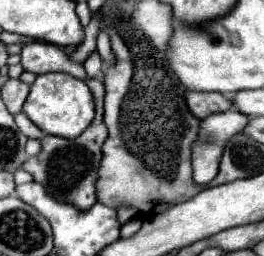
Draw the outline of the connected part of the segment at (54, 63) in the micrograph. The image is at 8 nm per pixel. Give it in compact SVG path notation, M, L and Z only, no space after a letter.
M32 42L28 46L24 46L22 50L22 62L24 70L28 72L36 72L36 74L46 74L46 72L66 72L72 74L74 78L80 80L88 80L88 74L84 70L82 64L72 62L62 48L48 44L48 42Z

